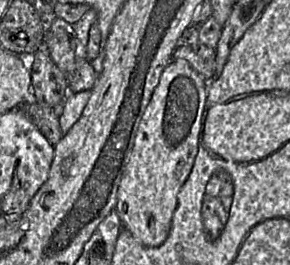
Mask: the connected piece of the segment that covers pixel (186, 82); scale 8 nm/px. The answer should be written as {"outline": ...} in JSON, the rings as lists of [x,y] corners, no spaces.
{"outline":[[[172,59],[162,72],[139,123],[115,209],[122,227],[144,246],[158,247],[170,233],[178,193],[190,175],[198,153],[207,85],[208,82],[187,61]]]}

